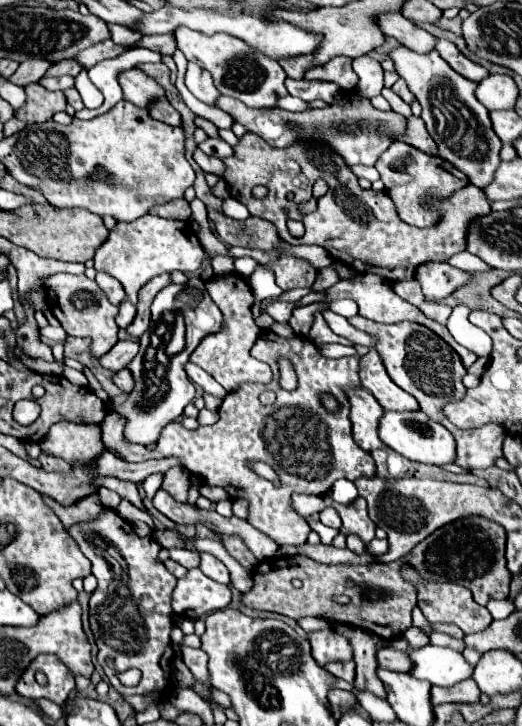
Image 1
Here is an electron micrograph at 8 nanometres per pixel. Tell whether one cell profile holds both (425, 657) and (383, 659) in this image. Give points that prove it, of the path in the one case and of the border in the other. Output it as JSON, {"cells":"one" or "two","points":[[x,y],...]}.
{"cells":"two","points":[[390,647],[407,652],[410,655],[410,658],[413,662],[413,668],[410,673]]}

